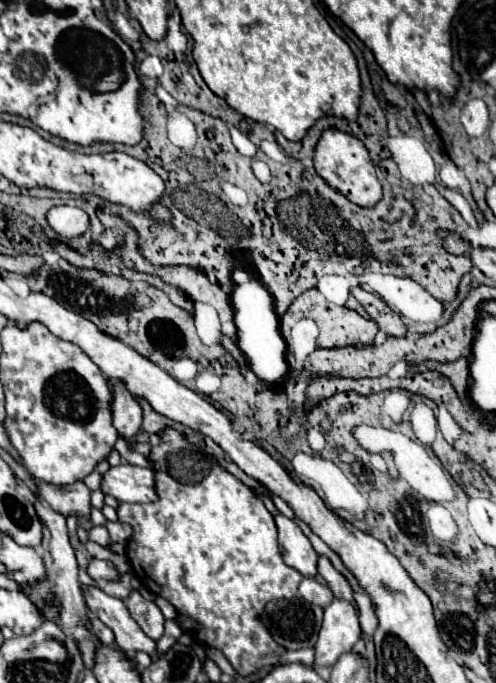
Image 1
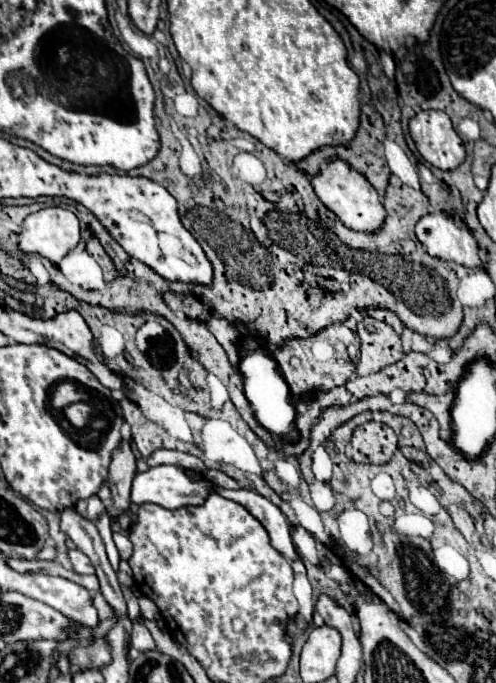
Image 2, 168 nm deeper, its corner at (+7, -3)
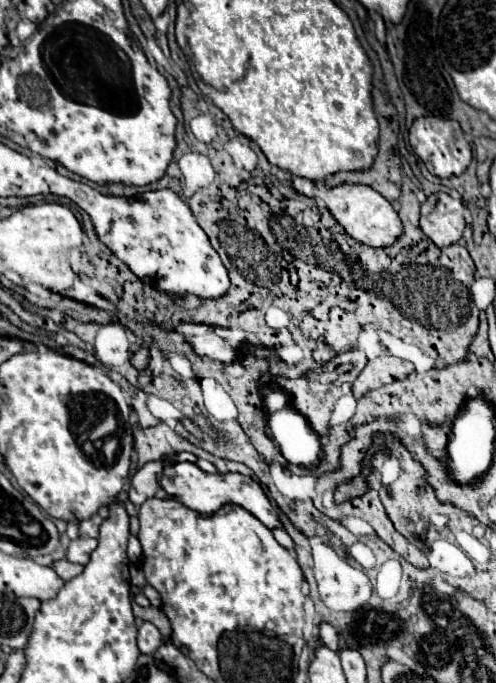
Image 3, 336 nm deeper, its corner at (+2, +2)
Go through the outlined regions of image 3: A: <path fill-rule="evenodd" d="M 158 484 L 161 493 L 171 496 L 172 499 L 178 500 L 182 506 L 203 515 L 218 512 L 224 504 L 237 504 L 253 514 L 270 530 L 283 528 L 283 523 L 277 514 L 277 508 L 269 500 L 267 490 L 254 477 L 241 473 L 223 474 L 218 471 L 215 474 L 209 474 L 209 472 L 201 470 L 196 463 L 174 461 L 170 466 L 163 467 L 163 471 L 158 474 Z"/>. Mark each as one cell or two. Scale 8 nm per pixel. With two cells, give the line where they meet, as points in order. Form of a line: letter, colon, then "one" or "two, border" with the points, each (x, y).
A: one

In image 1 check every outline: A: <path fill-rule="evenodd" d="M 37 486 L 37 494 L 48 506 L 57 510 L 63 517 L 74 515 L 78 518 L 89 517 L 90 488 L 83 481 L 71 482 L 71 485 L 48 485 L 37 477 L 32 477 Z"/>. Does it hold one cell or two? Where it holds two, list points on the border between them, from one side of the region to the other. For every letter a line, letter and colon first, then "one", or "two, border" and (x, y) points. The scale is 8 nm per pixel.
A: one

